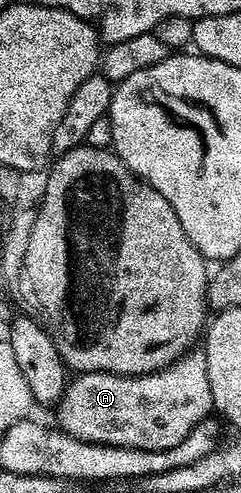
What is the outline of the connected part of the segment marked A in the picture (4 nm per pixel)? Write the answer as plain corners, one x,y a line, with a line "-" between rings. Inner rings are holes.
193,347
164,369
144,373
140,377
127,377
121,373
81,373
65,384
54,412
59,428
74,439
114,447
141,448
142,451
166,451
175,447
194,431
194,427
213,412
210,395
210,375
206,371
206,355
203,348

